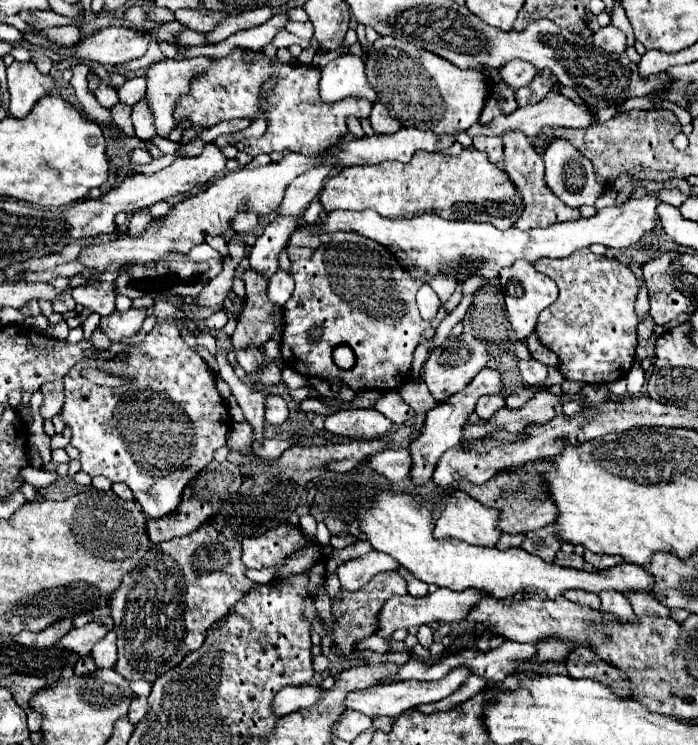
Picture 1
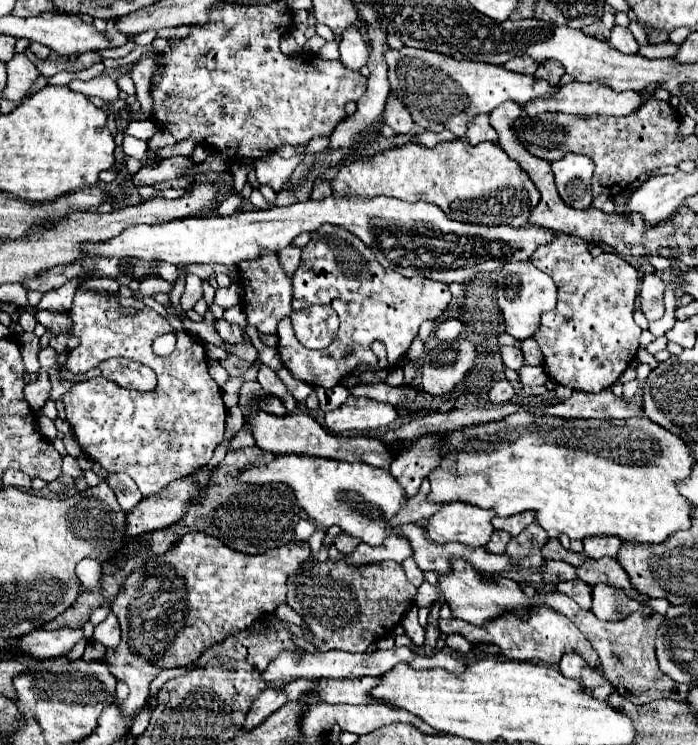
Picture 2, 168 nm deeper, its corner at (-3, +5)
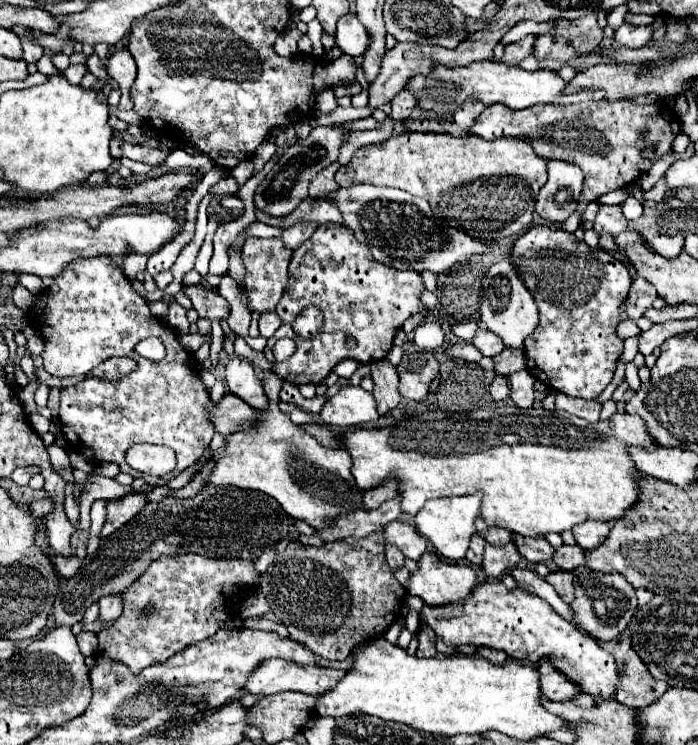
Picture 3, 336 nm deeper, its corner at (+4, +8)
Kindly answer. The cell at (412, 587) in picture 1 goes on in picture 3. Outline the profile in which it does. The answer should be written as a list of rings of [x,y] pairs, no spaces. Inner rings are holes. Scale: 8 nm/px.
[[[386,544],[386,550],[384,550],[384,554],[386,554],[386,562],[392,566],[392,568],[398,568],[398,566],[404,566],[404,554],[396,548],[396,546],[392,546],[392,544]]]

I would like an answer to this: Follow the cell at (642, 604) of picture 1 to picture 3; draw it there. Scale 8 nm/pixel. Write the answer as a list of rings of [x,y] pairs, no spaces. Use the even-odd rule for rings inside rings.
[[[562,544],[560,548],[554,550],[552,562],[558,566],[558,570],[574,570],[576,566],[584,564],[584,550],[576,544],[576,546],[566,546]]]

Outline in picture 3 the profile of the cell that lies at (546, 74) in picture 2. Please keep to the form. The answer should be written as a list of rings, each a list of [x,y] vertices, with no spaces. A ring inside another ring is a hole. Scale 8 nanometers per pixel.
[[[598,8],[580,20],[554,20],[554,32],[536,36],[534,56],[540,60],[570,60],[580,52],[594,52],[604,38],[596,12]]]

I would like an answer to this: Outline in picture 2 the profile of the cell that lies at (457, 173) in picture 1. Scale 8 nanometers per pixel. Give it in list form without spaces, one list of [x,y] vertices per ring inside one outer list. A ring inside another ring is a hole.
[[[465,139],[439,143],[431,149],[419,143],[407,143],[367,159],[343,163],[331,179],[331,189],[333,197],[373,199],[387,195],[403,201],[429,201],[455,221],[507,223],[513,227],[525,225],[529,213],[539,203],[539,191],[529,175],[501,147],[495,143],[479,143],[473,147]]]

